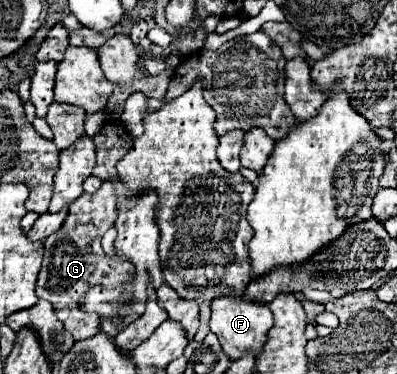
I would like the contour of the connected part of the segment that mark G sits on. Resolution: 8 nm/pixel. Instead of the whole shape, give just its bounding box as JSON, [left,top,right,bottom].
[37,181,135,341]

